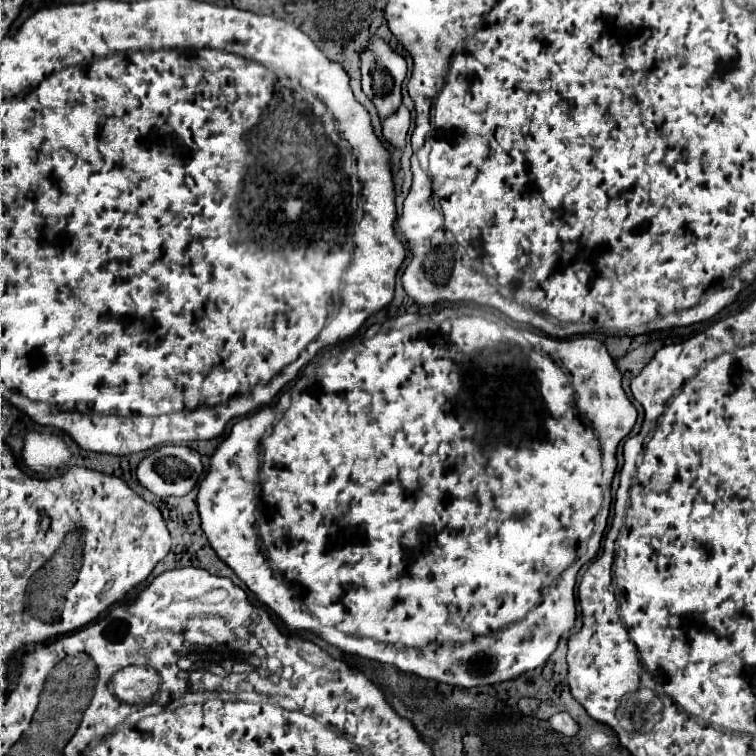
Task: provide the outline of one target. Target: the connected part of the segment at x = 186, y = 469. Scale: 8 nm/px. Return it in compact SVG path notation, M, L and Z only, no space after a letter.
M167 444L151 452L147 458L141 460L137 468L137 478L139 482L151 490L153 494L165 498L165 496L185 496L193 490L193 486L199 482L203 474L203 462L201 454L189 446L177 446L177 444Z

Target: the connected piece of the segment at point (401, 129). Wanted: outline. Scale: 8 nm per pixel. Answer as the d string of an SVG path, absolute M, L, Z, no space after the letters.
M401 106L397 114L389 116L383 120L383 138L395 146L395 148L405 148L405 138L407 138L407 128L409 128L409 110Z

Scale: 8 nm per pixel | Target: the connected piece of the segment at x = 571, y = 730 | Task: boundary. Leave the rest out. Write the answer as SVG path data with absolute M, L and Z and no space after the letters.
M559 712L559 714L551 716L549 722L551 722L551 728L559 734L565 734L565 736L573 738L579 732L579 724L567 712Z

